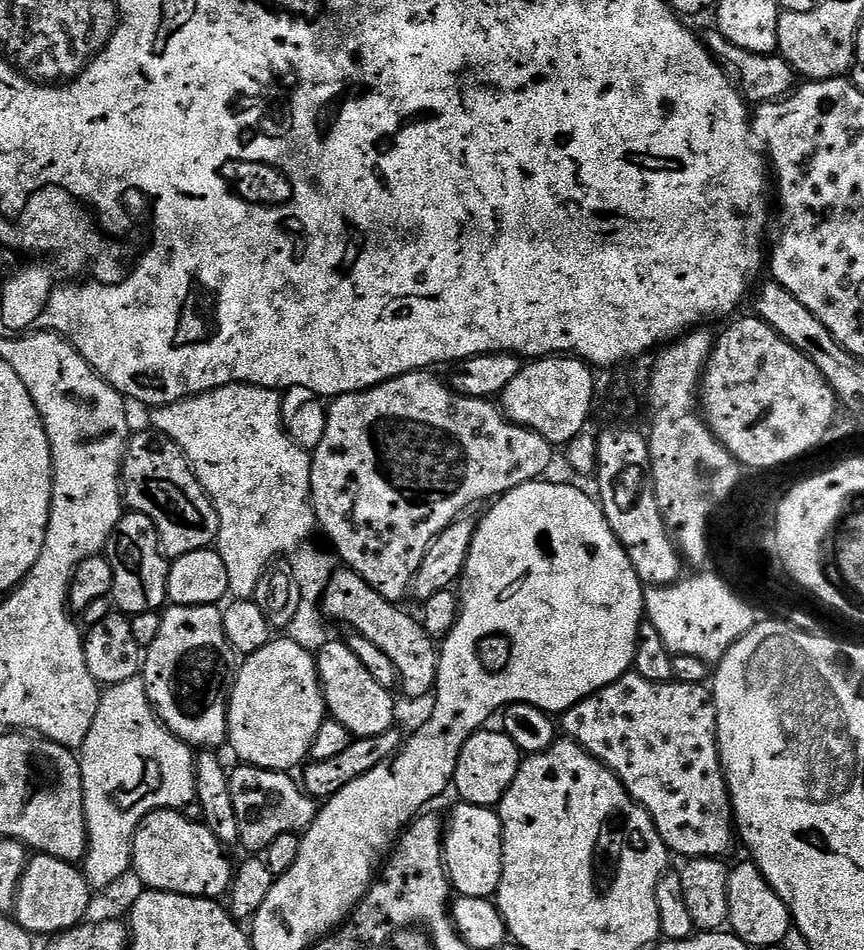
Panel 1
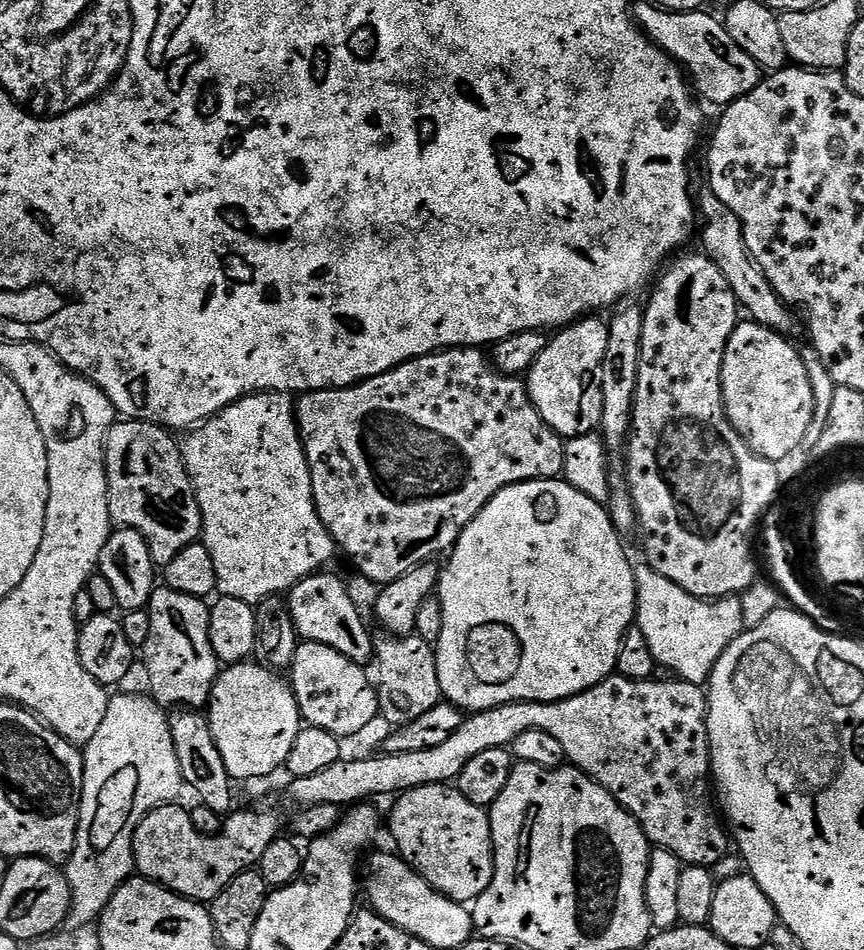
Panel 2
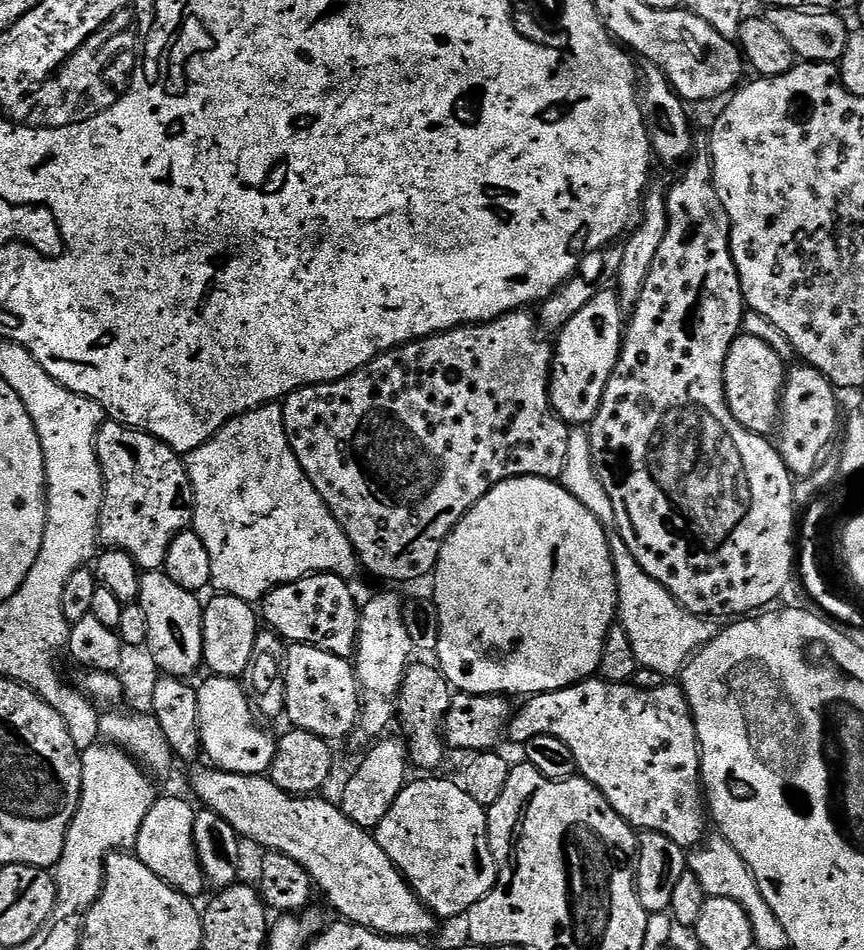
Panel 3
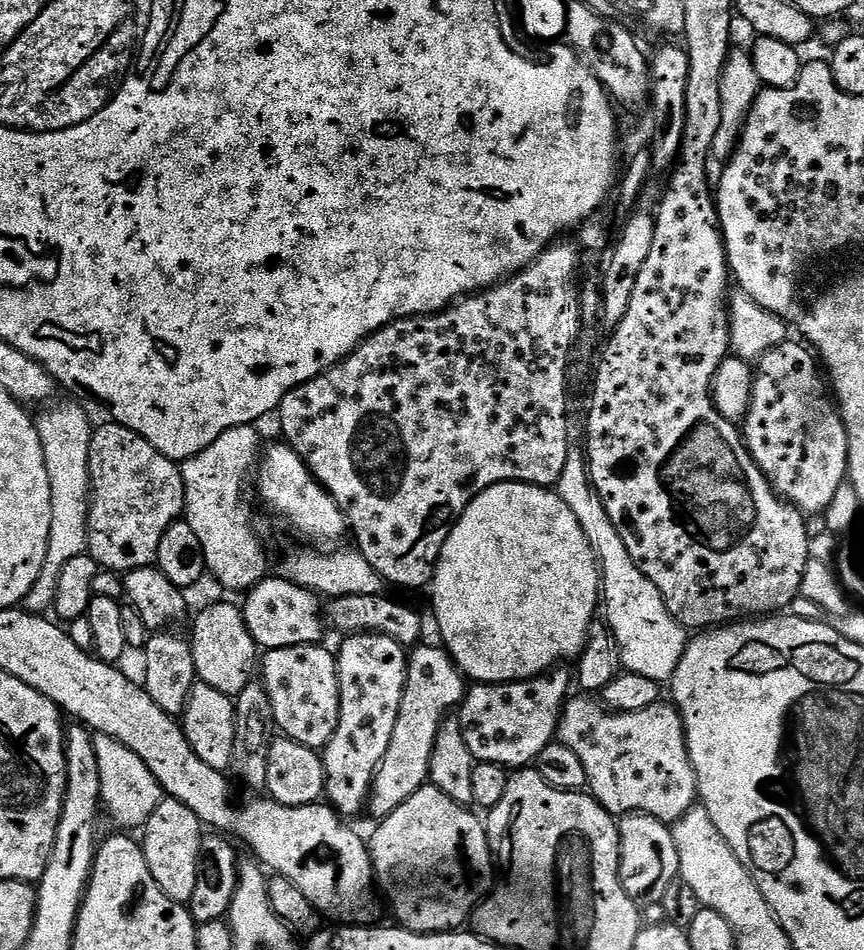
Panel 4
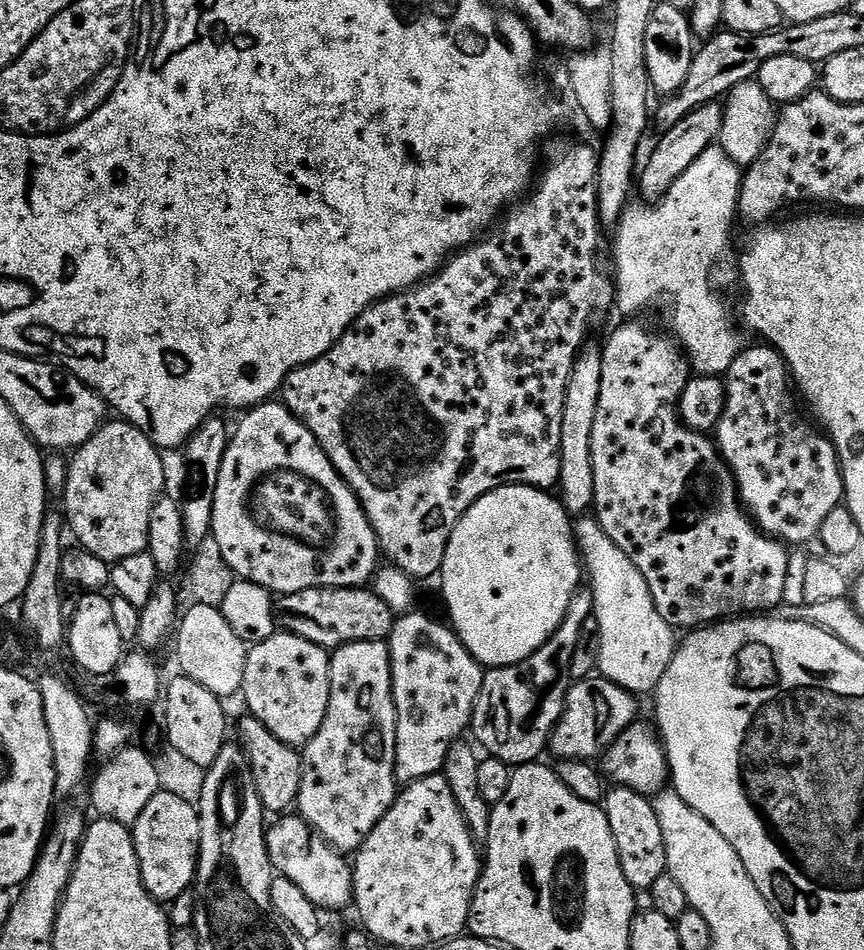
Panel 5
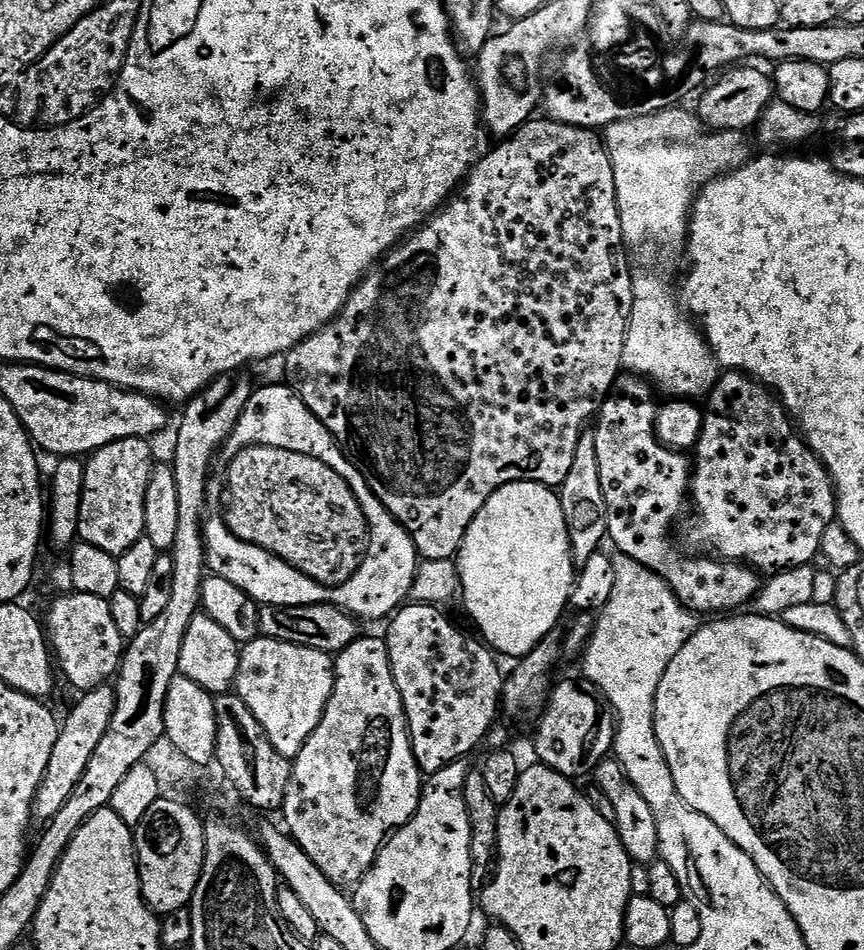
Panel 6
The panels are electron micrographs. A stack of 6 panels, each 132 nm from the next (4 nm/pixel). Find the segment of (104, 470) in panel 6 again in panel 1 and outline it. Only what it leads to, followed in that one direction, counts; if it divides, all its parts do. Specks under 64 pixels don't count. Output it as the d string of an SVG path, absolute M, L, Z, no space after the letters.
M155 430L140 432L128 441L122 469L122 500L133 512L146 514L154 522L160 550L169 561L182 554L213 547L220 529L220 519L212 500L204 493L198 478L184 456L184 451Z

